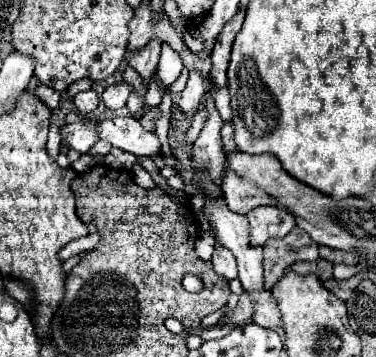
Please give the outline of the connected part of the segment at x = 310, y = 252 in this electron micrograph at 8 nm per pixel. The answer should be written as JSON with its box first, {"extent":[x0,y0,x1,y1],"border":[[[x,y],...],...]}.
{"extent":[264,228,318,290],"border":[[[294,228],[286,238],[270,240],[264,246],[264,290],[270,290],[280,280],[286,266],[316,258],[318,246],[302,228]]]}

